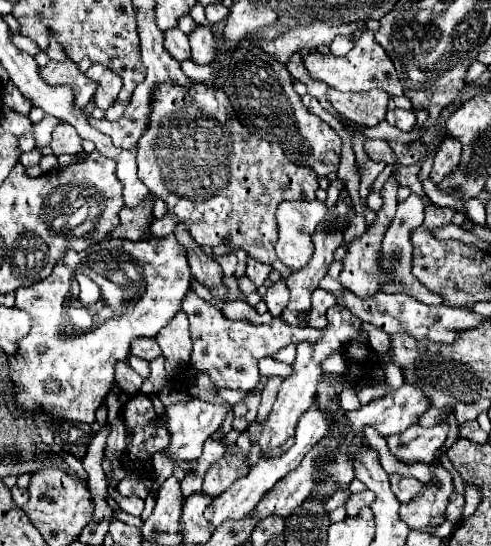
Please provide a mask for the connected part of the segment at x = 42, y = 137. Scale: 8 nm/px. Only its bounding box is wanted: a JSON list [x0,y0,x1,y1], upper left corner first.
[33,117,59,149]

